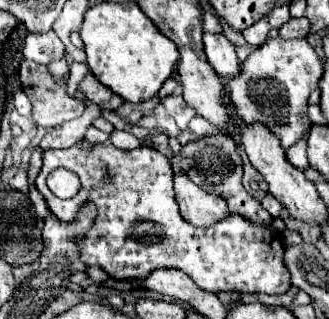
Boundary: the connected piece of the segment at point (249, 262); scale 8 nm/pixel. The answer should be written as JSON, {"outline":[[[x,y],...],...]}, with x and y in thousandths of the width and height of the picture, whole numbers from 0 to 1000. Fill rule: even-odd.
{"outline":[[[249,439],[249,445],[237,445],[237,451],[225,451],[225,458],[201,464],[201,470],[140,470],[140,476],[134,476],[134,520],[128,520],[128,533],[122,533],[116,558],[109,558],[109,589],[116,589],[122,608],[140,621],[140,639],[146,639],[146,652],[152,652],[152,665],[158,665],[176,690],[188,690],[188,696],[219,696],[219,690],[231,690],[237,658],[243,658],[261,633],[280,633],[280,639],[292,646],[292,665],[298,665],[298,671],[292,671],[286,708],[280,708],[261,734],[231,740],[231,765],[237,765],[243,815],[249,815],[261,834],[298,834],[298,840],[310,840],[310,846],[316,846],[334,871],[347,871],[347,878],[426,878],[426,871],[444,871],[456,853],[468,853],[468,846],[480,846],[480,840],[541,840],[541,846],[565,853],[596,897],[608,897],[608,903],[626,909],[626,915],[650,915],[650,922],[663,922],[663,915],[699,915],[699,909],[711,909],[711,915],[784,915],[784,922],[863,922],[863,915],[881,909],[881,859],[875,859],[863,821],[857,821],[863,759],[857,759],[851,734],[827,727],[827,721],[809,715],[809,708],[766,702],[760,690],[748,690],[748,683],[736,683],[736,677],[717,677],[717,671],[699,671],[699,677],[675,683],[675,690],[669,690],[663,702],[650,702],[650,708],[590,715],[584,702],[571,702],[565,690],[553,690],[553,677],[547,677],[547,665],[541,665],[541,639],[535,639],[535,627],[529,627],[523,552],[529,552],[529,539],[523,539],[517,502],[511,502],[505,489],[492,489],[486,476],[474,476],[468,464],[426,458],[426,464],[413,464],[413,470],[383,476],[383,470],[353,464],[353,458],[334,451],[334,445],[328,445],[328,451],[274,451],[274,445]],[[170,527],[201,527],[201,533],[231,539],[231,545],[243,552],[249,589],[243,589],[243,602],[237,602],[225,621],[213,621],[213,627],[182,627],[182,621],[170,621],[170,614],[152,602],[152,589],[140,583],[140,552],[146,552],[158,533],[170,533]]]}

